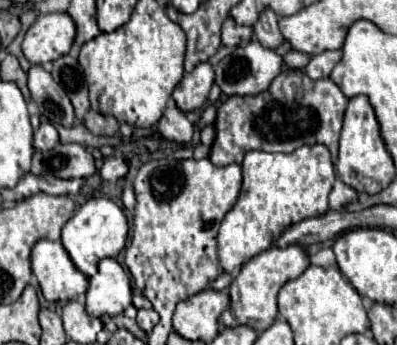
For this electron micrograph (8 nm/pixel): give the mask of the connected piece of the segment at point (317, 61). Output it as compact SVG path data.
M324 51L320 55L312 55L304 71L310 79L324 79L324 77L330 77L334 65L340 59L342 59L342 51Z

